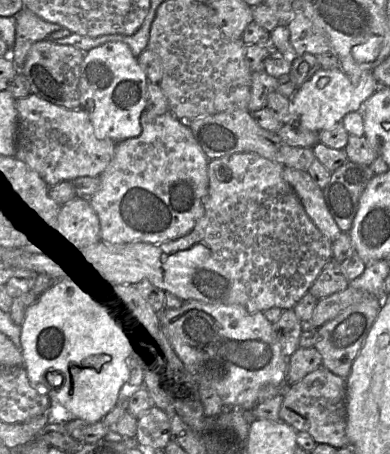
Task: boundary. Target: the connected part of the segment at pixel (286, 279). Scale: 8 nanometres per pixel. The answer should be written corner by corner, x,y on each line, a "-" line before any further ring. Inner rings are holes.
251,152
210,160
205,213
187,235
163,244
108,244
101,240
92,245
69,247
65,255
95,255
113,278
133,282
148,280
182,301
240,305
251,313
264,313
273,307
293,309
332,259
333,241
305,212
298,196
282,176
284,167

